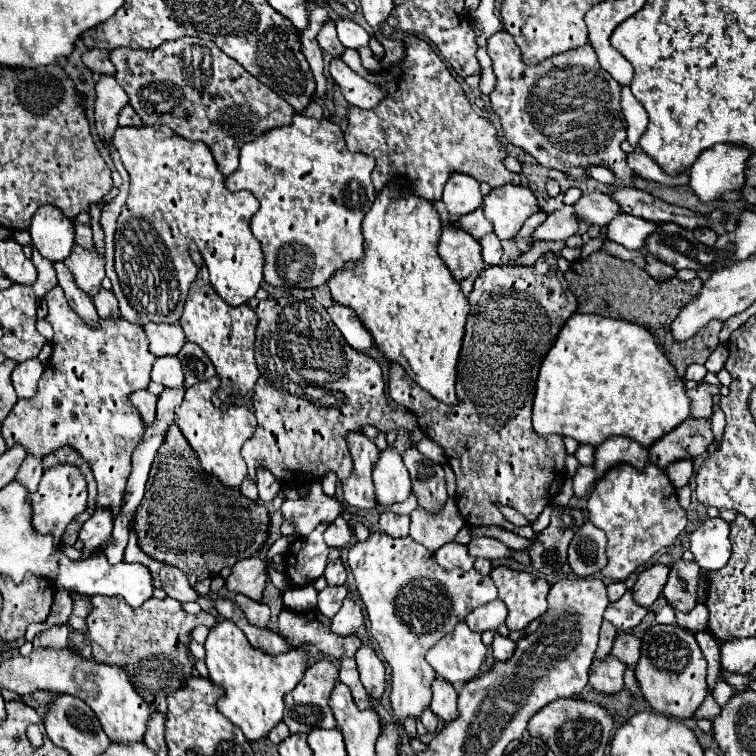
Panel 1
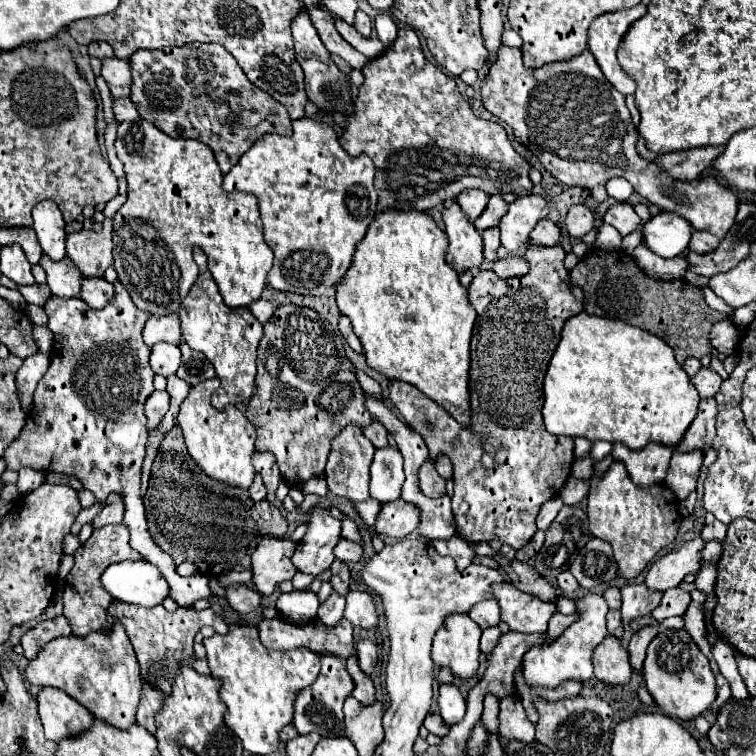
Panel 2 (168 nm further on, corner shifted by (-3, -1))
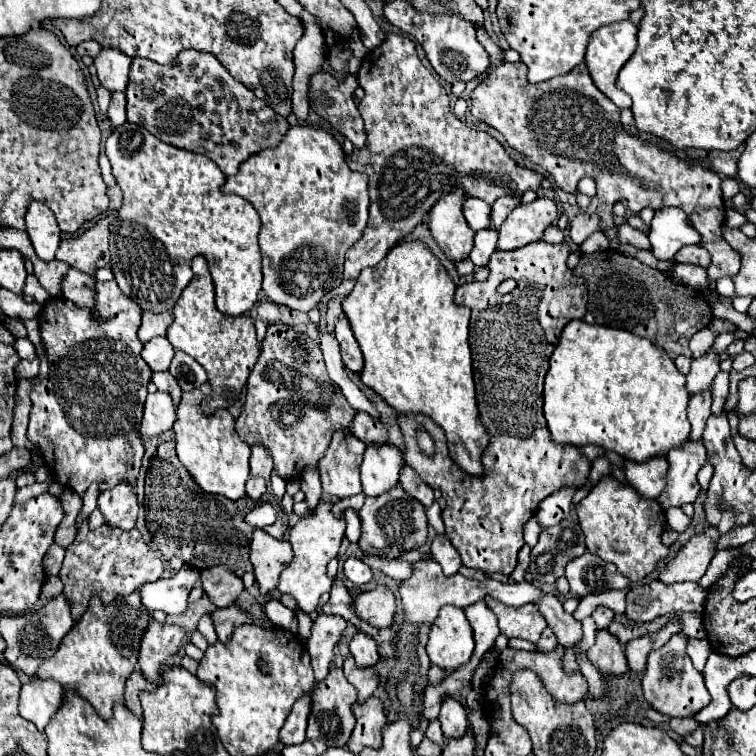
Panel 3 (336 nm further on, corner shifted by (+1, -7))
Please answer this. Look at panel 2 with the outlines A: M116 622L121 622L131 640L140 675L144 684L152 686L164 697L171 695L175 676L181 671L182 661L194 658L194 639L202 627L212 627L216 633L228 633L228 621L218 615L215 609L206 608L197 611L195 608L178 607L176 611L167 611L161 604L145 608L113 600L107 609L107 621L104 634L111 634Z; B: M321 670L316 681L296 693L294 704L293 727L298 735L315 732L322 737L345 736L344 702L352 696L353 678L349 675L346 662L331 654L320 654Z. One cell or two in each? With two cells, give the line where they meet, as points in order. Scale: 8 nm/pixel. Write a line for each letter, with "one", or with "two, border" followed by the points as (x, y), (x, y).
A: one
B: one

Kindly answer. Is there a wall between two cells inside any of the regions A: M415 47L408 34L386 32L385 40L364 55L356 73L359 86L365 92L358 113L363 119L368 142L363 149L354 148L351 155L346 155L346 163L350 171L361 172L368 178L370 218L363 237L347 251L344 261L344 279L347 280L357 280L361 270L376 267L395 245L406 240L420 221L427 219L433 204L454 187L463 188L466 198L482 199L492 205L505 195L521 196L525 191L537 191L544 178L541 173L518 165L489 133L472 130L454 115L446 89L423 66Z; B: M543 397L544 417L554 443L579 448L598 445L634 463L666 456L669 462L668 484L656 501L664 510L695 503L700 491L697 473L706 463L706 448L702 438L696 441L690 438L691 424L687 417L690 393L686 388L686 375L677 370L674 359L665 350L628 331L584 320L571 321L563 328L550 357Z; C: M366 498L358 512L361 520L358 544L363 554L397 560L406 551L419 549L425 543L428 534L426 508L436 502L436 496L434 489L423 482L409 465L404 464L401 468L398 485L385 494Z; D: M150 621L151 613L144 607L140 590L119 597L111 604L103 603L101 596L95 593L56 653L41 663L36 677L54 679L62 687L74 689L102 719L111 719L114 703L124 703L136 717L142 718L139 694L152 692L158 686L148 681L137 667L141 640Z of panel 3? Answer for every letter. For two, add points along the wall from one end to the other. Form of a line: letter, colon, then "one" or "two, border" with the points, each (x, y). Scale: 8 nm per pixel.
A: one
B: two, border (689, 438), (671, 448), (666, 455)
C: two, border (398, 485), (416, 498), (425, 508)
D: two, border (136, 666), (128, 674), (124, 682), (124, 702)

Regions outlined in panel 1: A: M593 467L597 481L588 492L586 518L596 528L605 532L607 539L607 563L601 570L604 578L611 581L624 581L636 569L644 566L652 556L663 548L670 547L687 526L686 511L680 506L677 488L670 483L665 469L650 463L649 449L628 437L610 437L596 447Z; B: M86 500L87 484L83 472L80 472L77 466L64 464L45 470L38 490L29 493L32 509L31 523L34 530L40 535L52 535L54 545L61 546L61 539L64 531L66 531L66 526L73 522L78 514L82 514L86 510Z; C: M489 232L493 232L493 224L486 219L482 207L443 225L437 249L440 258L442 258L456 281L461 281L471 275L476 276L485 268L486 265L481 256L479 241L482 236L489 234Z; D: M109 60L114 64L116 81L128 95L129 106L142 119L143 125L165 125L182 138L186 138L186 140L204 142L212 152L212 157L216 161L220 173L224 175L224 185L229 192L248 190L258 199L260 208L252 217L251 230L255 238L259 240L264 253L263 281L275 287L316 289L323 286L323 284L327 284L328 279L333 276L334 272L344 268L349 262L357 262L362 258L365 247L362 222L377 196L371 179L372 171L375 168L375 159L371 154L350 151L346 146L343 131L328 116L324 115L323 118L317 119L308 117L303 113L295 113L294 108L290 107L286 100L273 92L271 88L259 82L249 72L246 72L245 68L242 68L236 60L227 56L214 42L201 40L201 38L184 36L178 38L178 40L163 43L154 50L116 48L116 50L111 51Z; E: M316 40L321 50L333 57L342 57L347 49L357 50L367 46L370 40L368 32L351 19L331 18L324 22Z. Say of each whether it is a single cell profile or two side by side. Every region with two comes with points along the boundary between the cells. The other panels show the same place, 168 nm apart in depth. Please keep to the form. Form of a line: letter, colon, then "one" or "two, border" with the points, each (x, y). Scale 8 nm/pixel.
A: two, border (649, 463), (641, 471), (638, 471), (628, 463), (616, 463), (597, 479)
B: one
C: two, border (451, 222), (457, 224), (478, 241)
D: two, border (295, 113), (287, 125), (273, 127), (247, 141), (239, 149), (238, 165), (225, 177)
E: two, border (336, 18), (336, 35), (347, 48)

